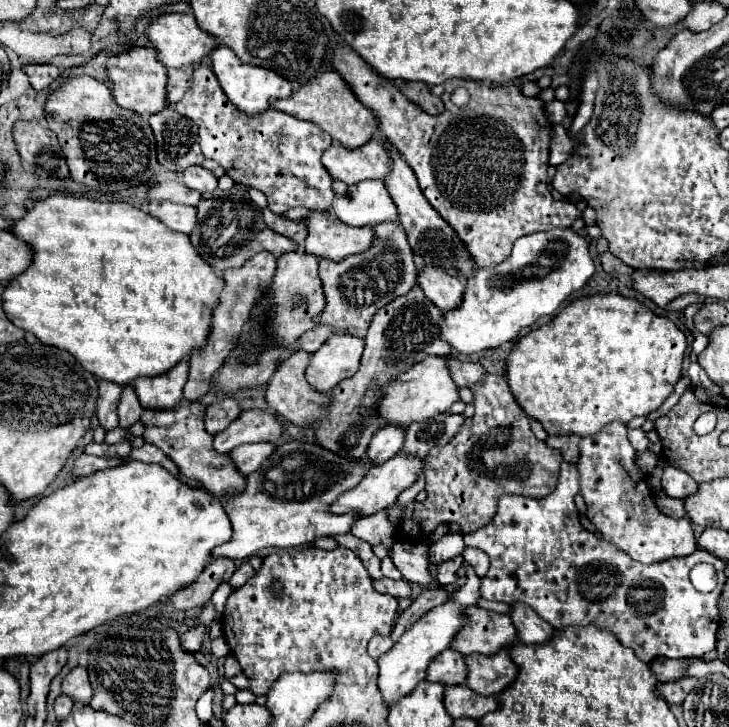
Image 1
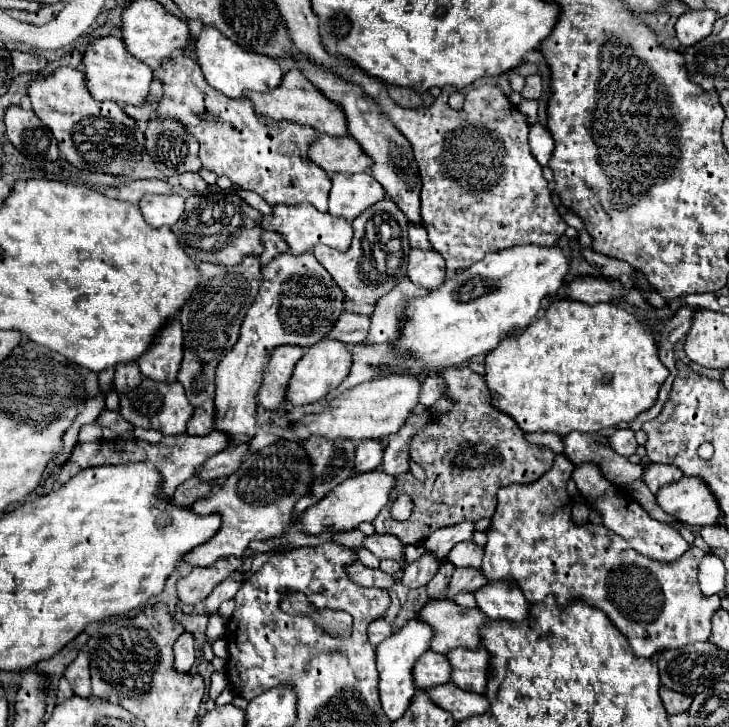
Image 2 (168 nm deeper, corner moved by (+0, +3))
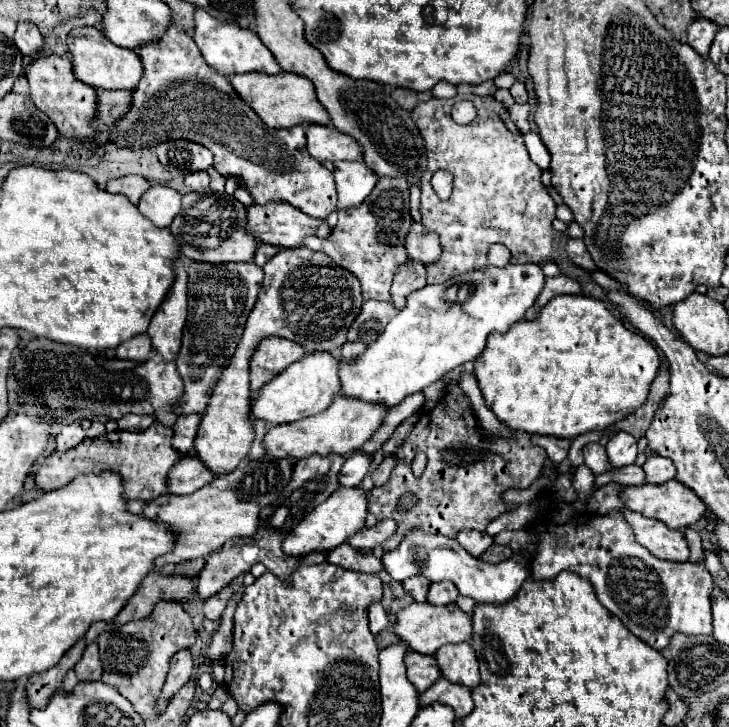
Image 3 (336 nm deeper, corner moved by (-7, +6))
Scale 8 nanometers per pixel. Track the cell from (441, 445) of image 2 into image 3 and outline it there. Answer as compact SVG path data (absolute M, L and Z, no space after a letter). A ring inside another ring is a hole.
M456 378L446 380L442 400L436 408L420 416L404 444L396 450L396 456L398 464L388 484L370 492L368 506L378 520L392 518L398 524L396 534L384 544L384 550L394 550L412 528L450 538L464 528L484 530L490 520L508 510L502 502L502 492L508 488L528 488L542 474L544 462L548 460L546 450L534 446L524 432L512 430L512 438L486 434L472 410L470 398L464 394ZM416 452L424 452L428 458L428 466L420 478L412 472ZM406 492L416 494L420 502L416 508L402 512L398 510L398 498Z

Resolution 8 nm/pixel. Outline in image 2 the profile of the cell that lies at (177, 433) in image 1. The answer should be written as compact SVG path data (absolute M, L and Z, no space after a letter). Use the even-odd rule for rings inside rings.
M143 379L135 391L119 395L119 413L123 419L143 429L159 429L163 435L181 435L185 433L185 423L191 419L193 407L185 399L185 391L179 381L175 383L157 383L153 379Z

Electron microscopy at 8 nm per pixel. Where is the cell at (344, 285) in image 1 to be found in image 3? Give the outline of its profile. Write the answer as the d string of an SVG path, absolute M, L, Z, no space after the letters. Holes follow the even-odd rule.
M380 178L368 200L356 208L340 210L338 224L332 228L330 238L308 236L304 246L322 252L340 264L344 270L352 272L362 284L364 300L380 300L390 302L390 284L396 274L396 268L408 260L408 252L404 250L404 236L408 234L410 224L414 222L408 206L408 184L404 178Z

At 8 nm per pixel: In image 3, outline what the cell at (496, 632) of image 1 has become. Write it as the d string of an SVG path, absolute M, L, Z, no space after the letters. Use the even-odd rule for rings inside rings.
M414 602L402 608L396 614L396 634L408 642L408 646L416 652L436 654L436 650L450 642L466 642L472 638L472 620L466 612L462 612L456 604L434 606L430 602Z

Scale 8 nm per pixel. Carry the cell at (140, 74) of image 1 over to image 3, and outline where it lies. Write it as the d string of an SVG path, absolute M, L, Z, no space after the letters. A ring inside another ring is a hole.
M74 28L68 34L68 50L76 78L96 90L134 90L144 74L140 56L134 50L108 42L98 28Z

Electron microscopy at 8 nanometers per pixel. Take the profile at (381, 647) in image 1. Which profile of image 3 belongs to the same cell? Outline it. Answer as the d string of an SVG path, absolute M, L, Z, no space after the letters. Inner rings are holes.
M378 602L378 604L372 604L372 606L368 608L368 620L370 620L370 630L374 632L374 636L380 634L384 628L390 626L388 614L386 614L386 610L382 608L380 602Z

